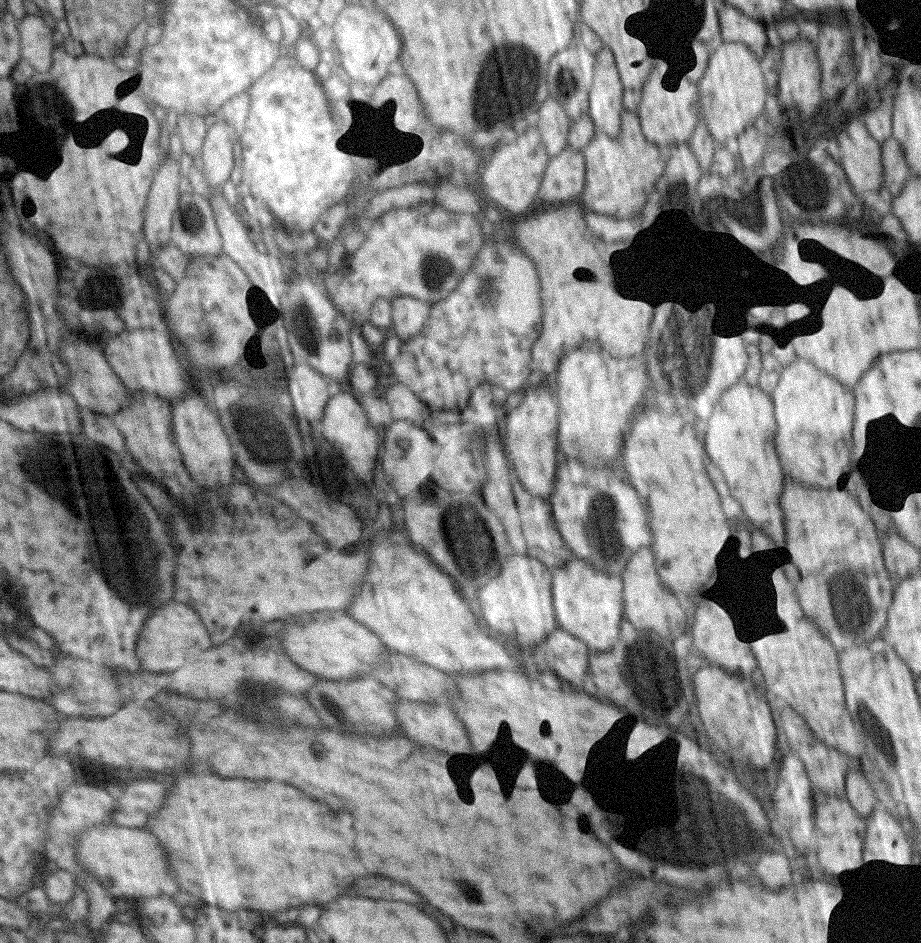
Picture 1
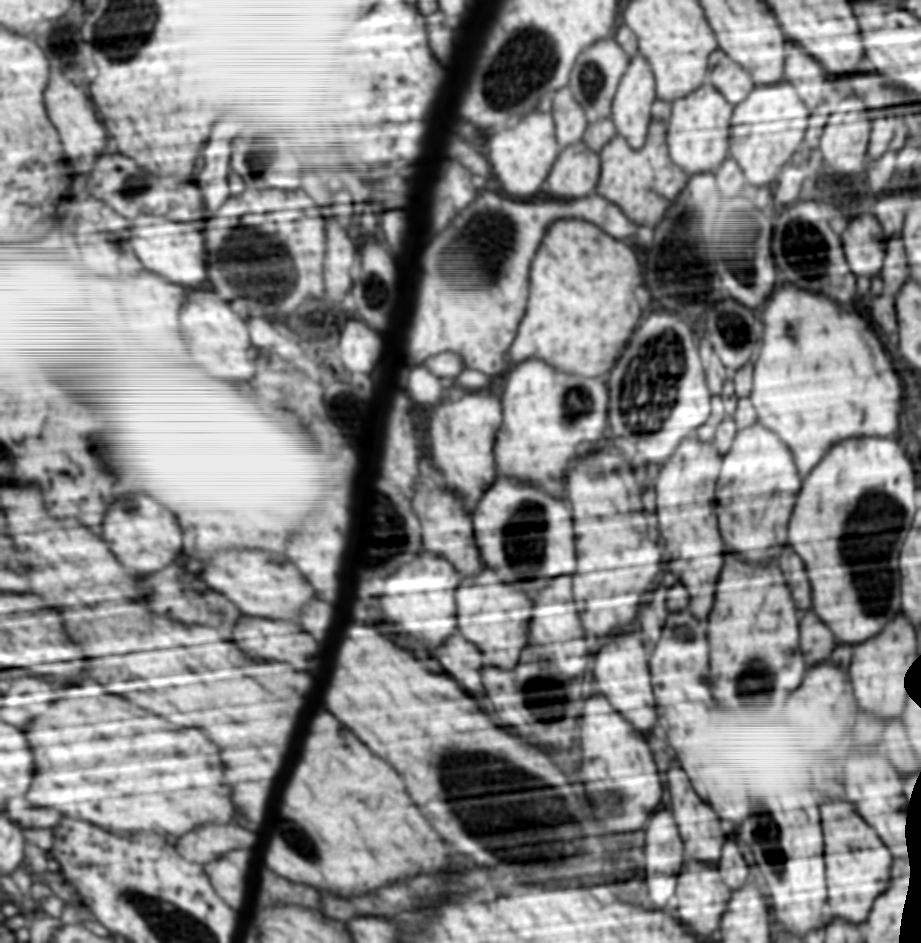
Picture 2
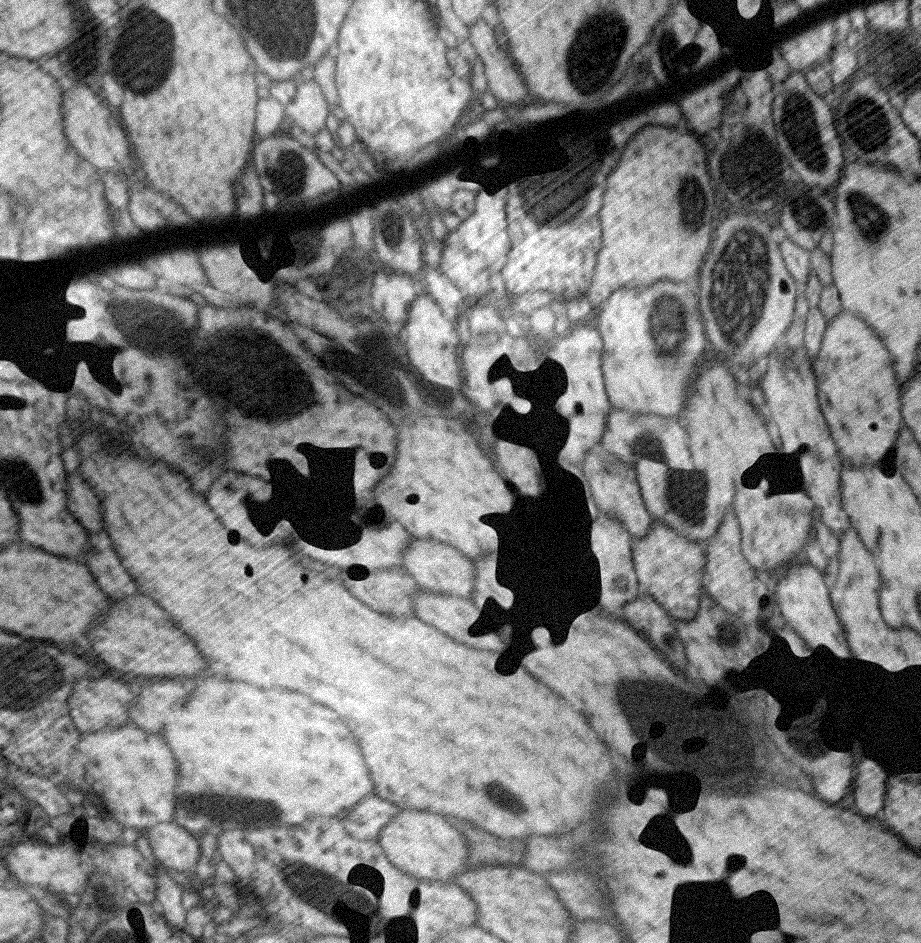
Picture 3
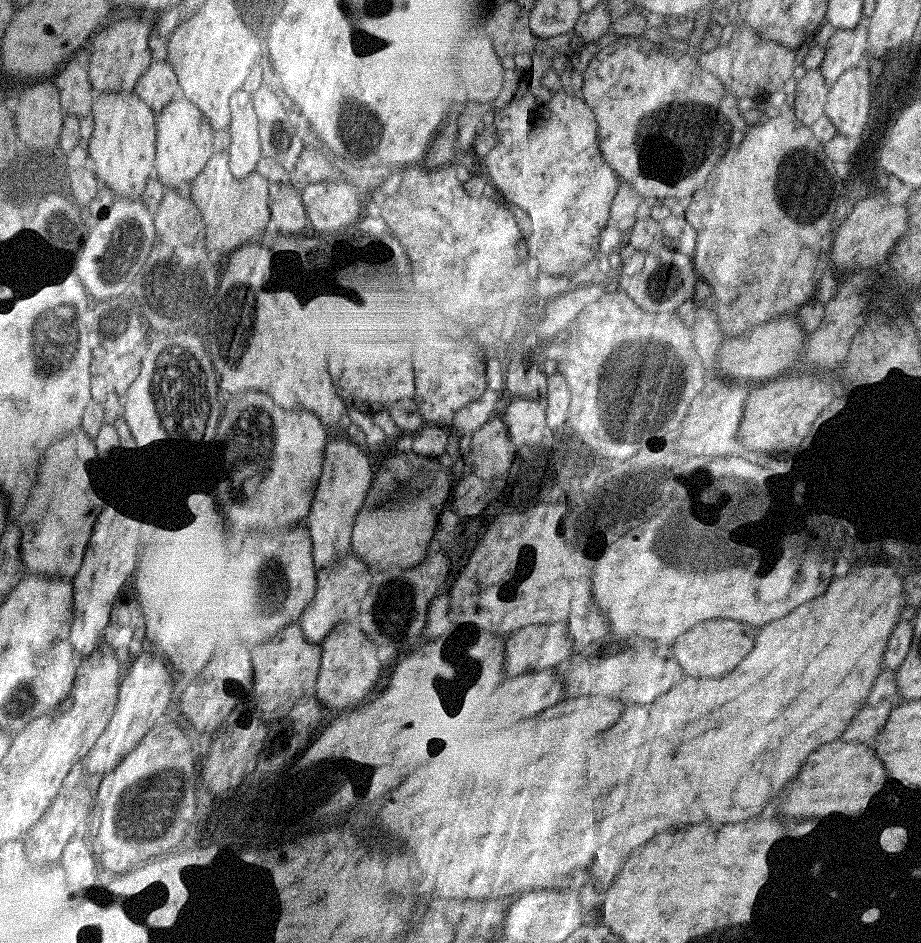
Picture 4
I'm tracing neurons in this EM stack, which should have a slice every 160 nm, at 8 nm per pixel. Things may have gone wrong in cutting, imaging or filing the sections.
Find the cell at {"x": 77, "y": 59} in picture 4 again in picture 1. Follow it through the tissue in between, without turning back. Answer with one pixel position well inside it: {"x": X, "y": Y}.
{"x": 734, "y": 27}

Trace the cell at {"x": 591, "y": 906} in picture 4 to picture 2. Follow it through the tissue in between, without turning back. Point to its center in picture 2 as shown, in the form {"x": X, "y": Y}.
{"x": 206, "y": 844}

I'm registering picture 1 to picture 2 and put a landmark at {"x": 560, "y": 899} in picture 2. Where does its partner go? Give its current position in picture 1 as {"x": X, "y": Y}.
{"x": 704, "y": 878}

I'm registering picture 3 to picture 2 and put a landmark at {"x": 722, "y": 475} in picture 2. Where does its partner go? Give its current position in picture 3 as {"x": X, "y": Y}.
{"x": 826, "y": 356}

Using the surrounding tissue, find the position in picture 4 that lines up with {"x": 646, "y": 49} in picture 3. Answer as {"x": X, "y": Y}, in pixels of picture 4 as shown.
{"x": 295, "y": 112}

